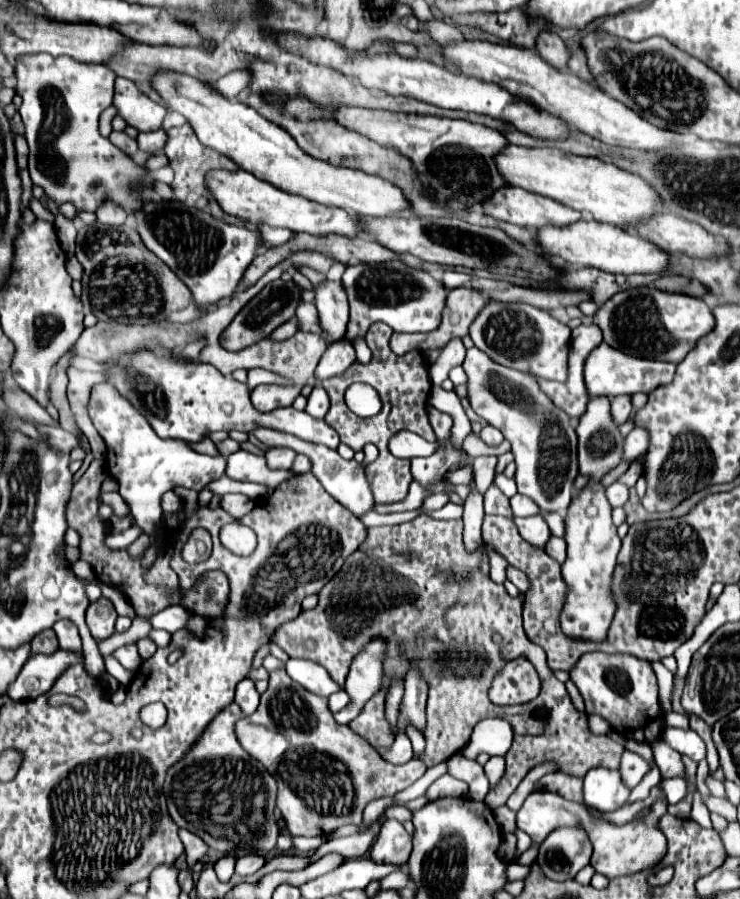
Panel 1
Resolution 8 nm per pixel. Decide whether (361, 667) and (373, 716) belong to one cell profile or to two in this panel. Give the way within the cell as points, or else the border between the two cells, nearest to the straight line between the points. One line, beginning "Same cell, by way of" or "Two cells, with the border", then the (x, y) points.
Two cells, with the border (348, 725), (350, 722), (353, 722), (360, 715), (361, 709), (365, 706), (366, 703), (368, 703), (375, 695), (378, 695), (380, 692), (385, 691)

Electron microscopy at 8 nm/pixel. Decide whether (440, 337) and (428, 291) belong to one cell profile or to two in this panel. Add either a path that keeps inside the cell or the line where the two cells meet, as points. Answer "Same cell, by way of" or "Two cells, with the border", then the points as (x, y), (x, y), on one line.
Two cells, with the border (394, 332), (419, 334), (430, 333), (431, 331), (435, 331), (435, 329), (439, 327), (442, 321), (442, 310), (445, 306), (448, 290)

